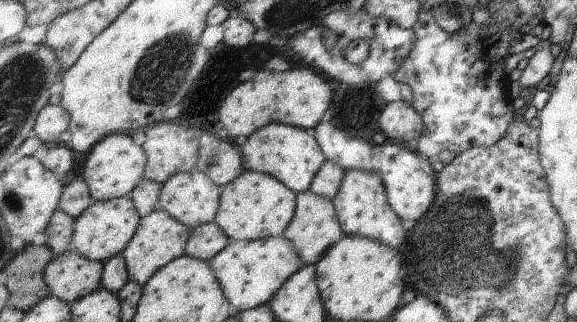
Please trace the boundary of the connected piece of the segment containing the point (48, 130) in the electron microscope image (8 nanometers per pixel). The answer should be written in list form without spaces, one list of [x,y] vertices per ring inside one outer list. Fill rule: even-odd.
[[[47,105],[39,113],[34,134],[44,143],[56,143],[60,135],[69,129],[71,113],[64,106]]]

